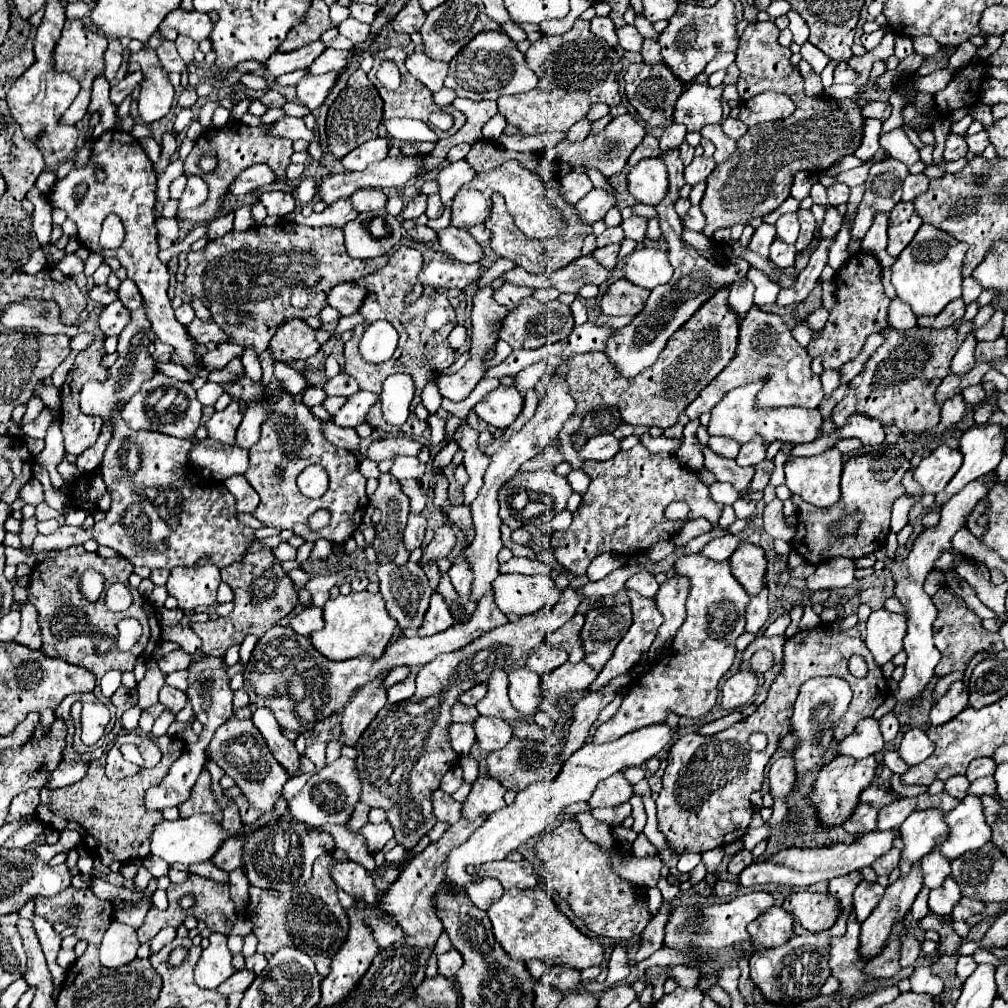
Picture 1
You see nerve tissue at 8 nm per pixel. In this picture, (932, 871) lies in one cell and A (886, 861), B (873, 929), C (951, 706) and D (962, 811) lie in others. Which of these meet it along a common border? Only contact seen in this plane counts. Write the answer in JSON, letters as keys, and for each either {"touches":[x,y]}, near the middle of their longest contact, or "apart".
{"A":"apart","B":{"touches":[920,874]},"C":"apart","D":{"touches":[943,855]}}

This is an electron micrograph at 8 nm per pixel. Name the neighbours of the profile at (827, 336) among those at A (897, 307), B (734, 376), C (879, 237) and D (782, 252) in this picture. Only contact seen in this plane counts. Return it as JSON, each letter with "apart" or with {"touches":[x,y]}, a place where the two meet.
{"A":{"touches":[887,313]},"B":{"touches":[808,354]},"C":{"touches":[867,252]},"D":"apart"}

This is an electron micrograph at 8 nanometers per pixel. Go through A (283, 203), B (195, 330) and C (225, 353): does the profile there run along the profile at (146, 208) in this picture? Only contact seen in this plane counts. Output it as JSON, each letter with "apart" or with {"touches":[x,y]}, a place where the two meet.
{"A":"apart","B":{"touches":[189,336]},"C":{"touches":[196,355]}}

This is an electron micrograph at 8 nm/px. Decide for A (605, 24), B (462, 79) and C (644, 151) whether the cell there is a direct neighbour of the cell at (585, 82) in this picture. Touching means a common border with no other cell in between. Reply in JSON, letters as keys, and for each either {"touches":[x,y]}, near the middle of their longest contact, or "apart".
{"A":{"touches":[599,37]},"B":{"touches":[528,90]},"C":"apart"}

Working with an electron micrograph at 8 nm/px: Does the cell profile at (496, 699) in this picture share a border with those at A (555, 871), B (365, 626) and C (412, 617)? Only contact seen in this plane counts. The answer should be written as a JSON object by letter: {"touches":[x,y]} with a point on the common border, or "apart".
{"A":"apart","B":"apart","C":"apart"}

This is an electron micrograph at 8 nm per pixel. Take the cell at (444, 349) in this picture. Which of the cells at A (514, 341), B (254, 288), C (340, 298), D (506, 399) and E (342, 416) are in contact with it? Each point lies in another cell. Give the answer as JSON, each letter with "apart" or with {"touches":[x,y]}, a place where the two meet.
{"A":"apart","B":{"touches":[370,274]},"C":{"touches":[362,296]},"D":"apart","E":{"touches":[369,409]}}

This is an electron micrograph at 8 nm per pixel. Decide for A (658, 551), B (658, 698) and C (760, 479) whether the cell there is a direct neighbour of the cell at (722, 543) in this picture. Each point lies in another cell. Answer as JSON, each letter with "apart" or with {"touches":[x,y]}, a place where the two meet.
{"A":"apart","B":{"touches":[712,559]},"C":"apart"}

